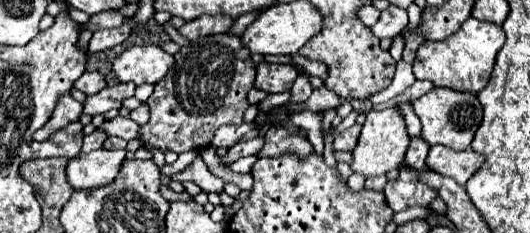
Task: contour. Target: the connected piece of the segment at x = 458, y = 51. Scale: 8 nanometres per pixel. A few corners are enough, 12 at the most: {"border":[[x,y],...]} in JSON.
{"border":[[469,17],[453,37],[425,41],[417,79],[479,93],[505,33]]}

